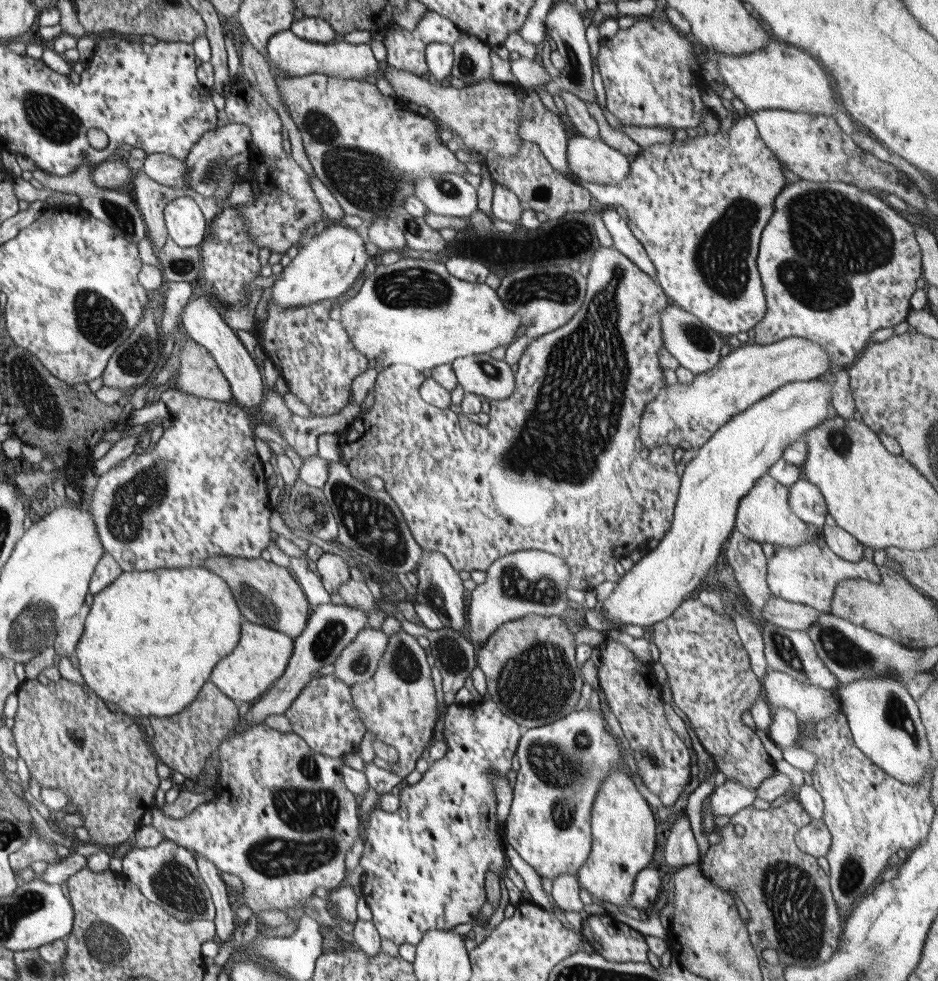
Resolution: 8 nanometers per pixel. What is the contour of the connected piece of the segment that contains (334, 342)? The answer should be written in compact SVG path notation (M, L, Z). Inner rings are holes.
M332 299L294 308L284 308L269 301L268 316L263 324L263 351L267 355L270 369L282 375L290 392L308 406L313 416L330 416L344 408L349 403L352 380L366 372L370 364L368 357L354 348L341 320L333 320L329 315L332 308L336 308L336 300Z

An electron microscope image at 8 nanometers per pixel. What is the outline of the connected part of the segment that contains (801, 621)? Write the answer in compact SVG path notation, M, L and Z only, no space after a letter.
M773 597L768 600L766 607L761 612L761 616L776 626L788 630L802 630L806 631L820 617L820 612L814 608L805 606L804 604L797 604L787 602L783 598Z

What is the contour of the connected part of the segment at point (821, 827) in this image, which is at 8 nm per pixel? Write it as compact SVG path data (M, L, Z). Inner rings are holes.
M812 819L804 829L796 833L795 841L802 852L820 858L830 850L831 833L822 819Z

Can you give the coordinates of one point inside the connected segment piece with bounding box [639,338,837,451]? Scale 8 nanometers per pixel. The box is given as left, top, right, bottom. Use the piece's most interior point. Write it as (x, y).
(686, 416)

